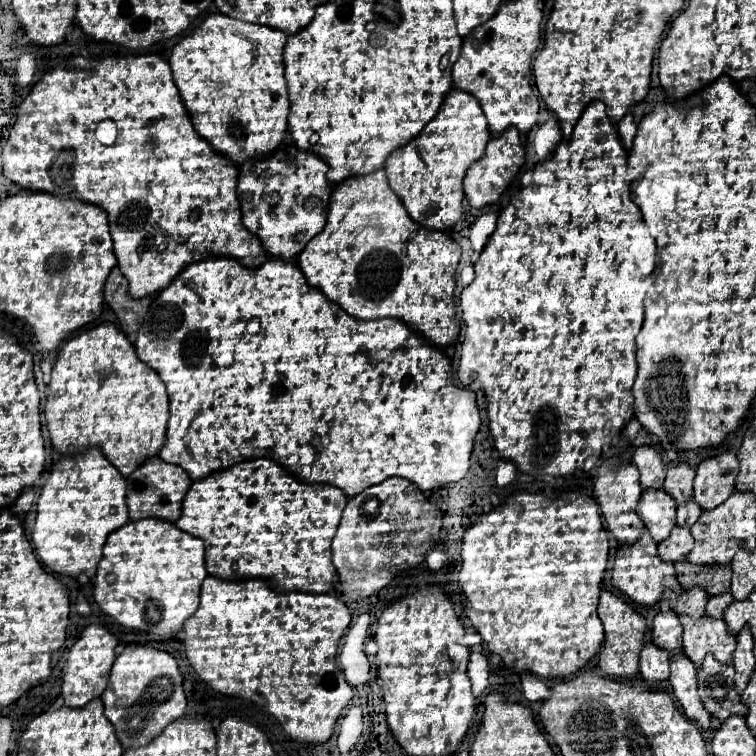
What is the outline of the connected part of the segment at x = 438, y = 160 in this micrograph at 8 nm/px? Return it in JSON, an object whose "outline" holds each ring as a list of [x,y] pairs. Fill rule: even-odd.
{"outline":[[[453,88],[447,98],[443,108],[437,112],[437,116],[427,124],[427,128],[423,128],[423,132],[413,138],[409,144],[397,148],[385,164],[385,174],[389,180],[391,190],[401,198],[407,214],[425,230],[449,230],[457,224],[457,220],[463,214],[461,202],[463,202],[463,178],[467,168],[477,162],[479,158],[483,158],[485,146],[491,140],[491,132],[487,126],[487,118],[481,112],[479,102],[475,100],[475,96],[467,94],[467,92],[459,92],[457,88]]]}

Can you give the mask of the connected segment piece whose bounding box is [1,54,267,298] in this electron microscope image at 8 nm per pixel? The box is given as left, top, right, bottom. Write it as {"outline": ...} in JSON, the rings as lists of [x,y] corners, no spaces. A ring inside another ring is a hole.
{"outline":[[[149,54],[149,56],[121,56],[121,58],[103,58],[97,62],[97,68],[93,70],[65,70],[65,68],[55,68],[51,72],[47,72],[29,92],[29,96],[21,102],[19,112],[17,112],[17,120],[9,130],[9,140],[3,148],[1,154],[3,160],[3,176],[11,182],[15,182],[17,186],[25,188],[25,190],[33,190],[33,192],[47,192],[53,196],[61,196],[61,198],[75,198],[81,202],[89,202],[99,206],[101,210],[107,212],[109,216],[109,230],[111,230],[111,238],[113,238],[113,252],[117,256],[117,264],[121,274],[127,278],[129,282],[129,292],[135,298],[143,298],[149,294],[157,294],[163,288],[167,288],[171,284],[171,280],[175,280],[175,276],[179,276],[179,272],[183,272],[183,268],[187,264],[193,264],[197,260],[203,260],[207,256],[227,256],[227,258],[235,258],[237,262],[241,262],[245,268],[259,268],[263,264],[263,260],[267,260],[267,252],[263,250],[259,238],[255,234],[251,234],[247,228],[243,228],[241,224],[241,208],[239,208],[239,196],[237,196],[237,176],[239,170],[225,158],[219,156],[211,150],[209,142],[203,140],[193,124],[191,118],[181,102],[181,96],[177,92],[177,86],[173,84],[171,78],[171,68],[169,64],[157,56],[157,54]],[[145,142],[153,142],[155,150],[147,152],[145,150]]]}

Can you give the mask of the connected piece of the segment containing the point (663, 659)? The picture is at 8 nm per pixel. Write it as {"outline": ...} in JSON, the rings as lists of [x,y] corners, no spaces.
{"outline":[[[645,644],[641,650],[641,676],[651,686],[657,686],[659,682],[669,678],[669,652],[657,648],[655,644]]]}

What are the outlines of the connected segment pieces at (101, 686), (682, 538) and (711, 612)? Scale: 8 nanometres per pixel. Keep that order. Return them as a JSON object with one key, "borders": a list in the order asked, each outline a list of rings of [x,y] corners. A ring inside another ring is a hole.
{"borders":[[[[91,624],[85,628],[85,632],[71,646],[69,656],[67,656],[67,668],[65,668],[63,692],[61,692],[63,702],[67,706],[83,708],[87,702],[91,702],[93,698],[99,698],[105,692],[109,674],[111,674],[111,666],[115,662],[115,646],[117,646],[117,638],[109,634],[103,626]]],[[[675,526],[671,536],[659,544],[659,550],[657,550],[657,556],[663,560],[663,562],[681,562],[687,558],[687,554],[691,552],[693,548],[693,538],[691,538],[691,532],[689,528],[679,528]]],[[[729,592],[721,594],[721,596],[711,596],[707,602],[707,616],[723,618],[723,612],[725,612],[727,604],[731,604],[731,602],[733,602],[733,596]]]]}

